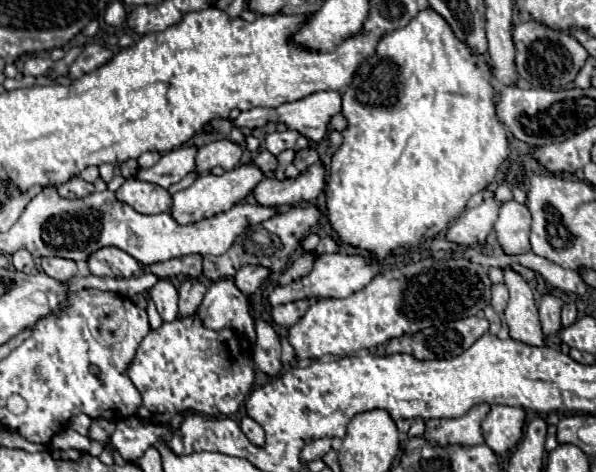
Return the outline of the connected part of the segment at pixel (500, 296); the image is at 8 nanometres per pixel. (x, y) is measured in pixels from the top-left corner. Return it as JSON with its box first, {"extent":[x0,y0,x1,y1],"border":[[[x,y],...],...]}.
{"extent":[491,284,509,316],"border":[[[493,284],[491,286],[491,292],[493,292],[493,298],[491,298],[491,306],[495,308],[495,312],[501,316],[505,306],[507,306],[507,300],[509,300],[509,292],[503,284]]]}

